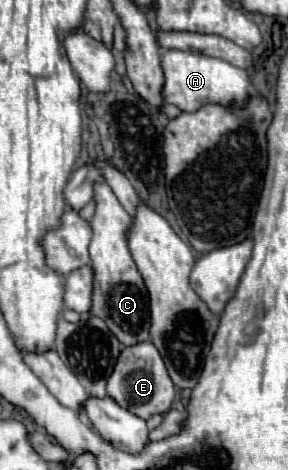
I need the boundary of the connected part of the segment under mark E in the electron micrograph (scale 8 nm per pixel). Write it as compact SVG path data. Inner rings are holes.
M139 342L121 352L117 366L107 382L107 396L113 398L121 408L127 408L143 420L149 420L153 414L165 414L171 408L171 402L175 398L175 386L153 342Z

